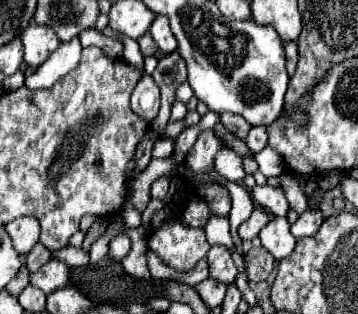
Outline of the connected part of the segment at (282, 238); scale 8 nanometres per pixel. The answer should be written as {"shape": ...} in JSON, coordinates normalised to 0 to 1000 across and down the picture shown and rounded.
{"shape":[[[760,694],[760,707],[726,732],[726,764],[771,828],[810,815],[827,783],[827,758],[810,745],[810,707],[799,694]]]}

